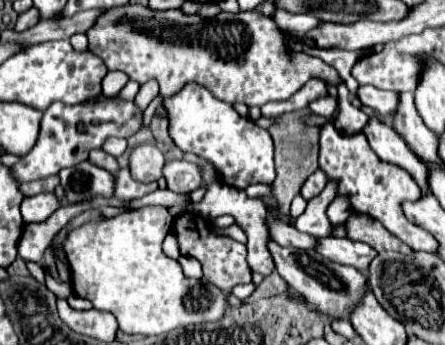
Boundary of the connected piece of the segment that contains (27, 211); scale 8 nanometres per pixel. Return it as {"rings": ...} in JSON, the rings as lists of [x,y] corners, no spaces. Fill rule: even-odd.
{"rings":[[[37,194],[31,198],[23,198],[21,202],[23,222],[43,222],[59,206],[61,202],[55,198],[55,194]]]}

